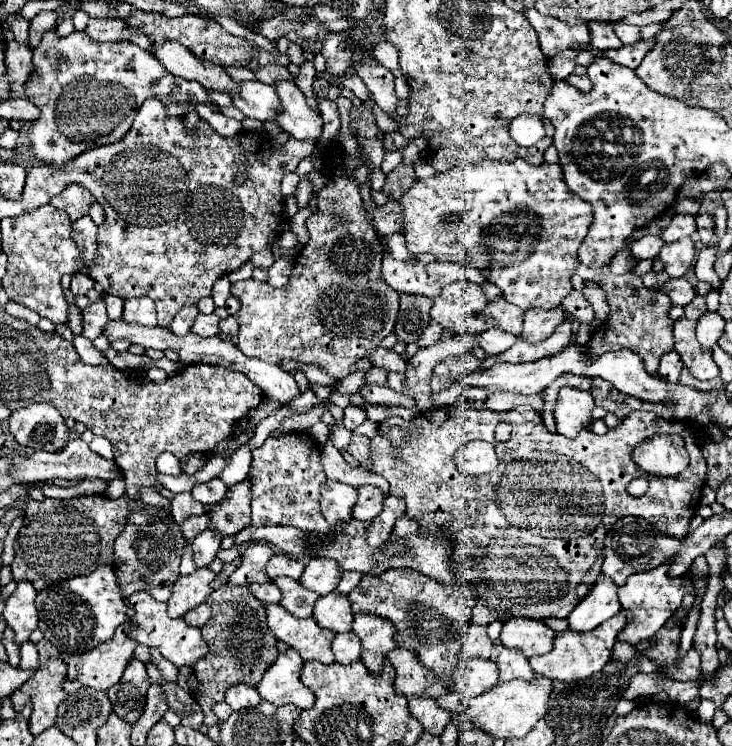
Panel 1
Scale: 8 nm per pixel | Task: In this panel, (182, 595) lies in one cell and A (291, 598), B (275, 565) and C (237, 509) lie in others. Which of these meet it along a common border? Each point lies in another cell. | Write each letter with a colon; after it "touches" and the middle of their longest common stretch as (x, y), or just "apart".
A: apart
B: apart
C: apart

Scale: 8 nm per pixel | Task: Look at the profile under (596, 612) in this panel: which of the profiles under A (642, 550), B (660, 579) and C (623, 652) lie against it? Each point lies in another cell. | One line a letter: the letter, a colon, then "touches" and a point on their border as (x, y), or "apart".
A: touches (610, 579)
B: touches (618, 599)
C: apart

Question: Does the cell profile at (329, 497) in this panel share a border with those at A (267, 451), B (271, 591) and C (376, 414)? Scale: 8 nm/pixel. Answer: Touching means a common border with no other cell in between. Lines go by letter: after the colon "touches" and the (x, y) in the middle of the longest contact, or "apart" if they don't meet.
A: touches (320, 508)
B: apart
C: apart

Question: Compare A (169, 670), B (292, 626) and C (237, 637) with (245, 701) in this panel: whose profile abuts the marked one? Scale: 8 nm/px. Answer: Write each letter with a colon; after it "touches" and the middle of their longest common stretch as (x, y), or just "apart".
A: apart
B: apart
C: touches (238, 683)

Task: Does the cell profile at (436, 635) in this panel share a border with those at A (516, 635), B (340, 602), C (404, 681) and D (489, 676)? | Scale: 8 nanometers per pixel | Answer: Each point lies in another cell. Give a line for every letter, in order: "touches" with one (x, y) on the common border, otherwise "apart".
A: apart
B: touches (350, 604)
C: touches (423, 665)
D: touches (453, 674)

